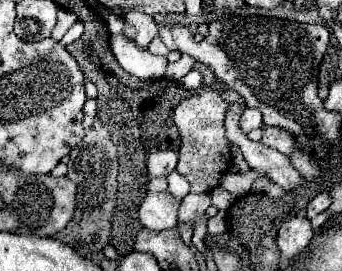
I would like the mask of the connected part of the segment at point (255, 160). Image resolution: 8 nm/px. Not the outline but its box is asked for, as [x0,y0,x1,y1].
[226,102,304,192]

